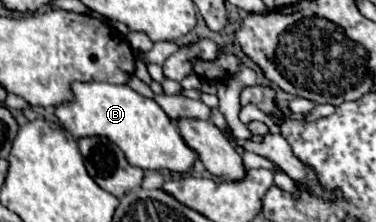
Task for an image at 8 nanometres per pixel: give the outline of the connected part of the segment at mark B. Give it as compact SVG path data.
M74 82L72 92L74 100L70 104L60 104L56 108L56 116L74 138L92 134L106 136L124 150L132 166L140 166L144 170L166 168L170 172L188 172L198 160L198 154L184 142L166 112L152 98L140 96L128 84L116 86L108 82Z

